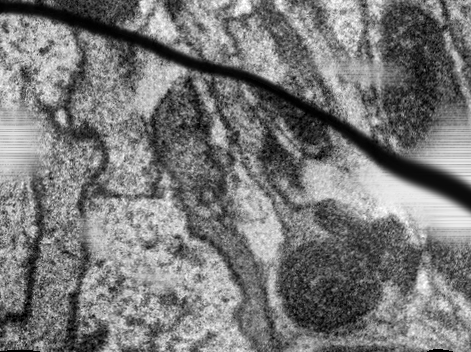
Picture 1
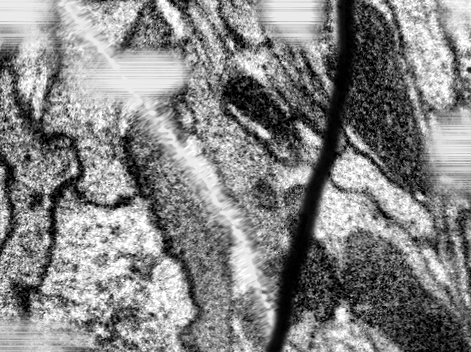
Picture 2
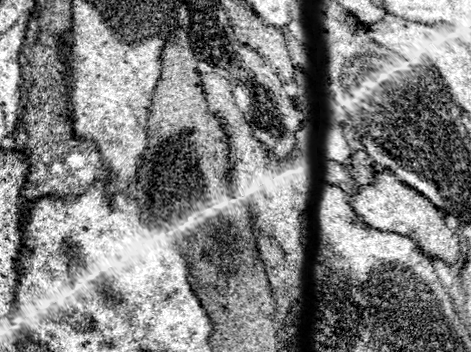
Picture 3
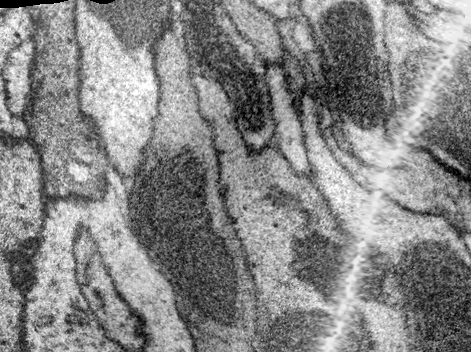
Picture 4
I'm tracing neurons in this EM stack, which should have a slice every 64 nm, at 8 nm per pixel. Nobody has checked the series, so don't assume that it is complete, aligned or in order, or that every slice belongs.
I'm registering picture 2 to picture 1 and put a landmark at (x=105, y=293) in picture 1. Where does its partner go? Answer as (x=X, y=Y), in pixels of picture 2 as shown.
(x=65, y=296)

